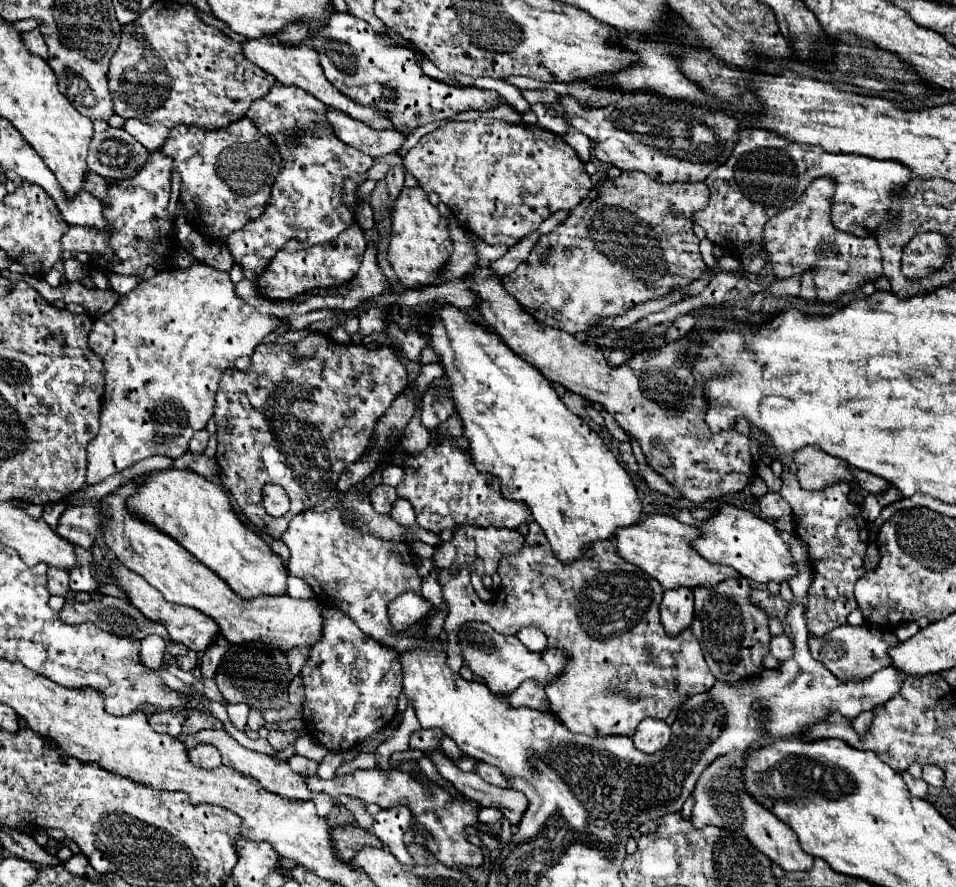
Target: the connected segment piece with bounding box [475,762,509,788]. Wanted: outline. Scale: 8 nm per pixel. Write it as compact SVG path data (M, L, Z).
M477 762L477 772L485 782L493 784L493 786L501 786L501 788L509 788L509 784L505 782L505 778L501 776L501 772L497 768L493 768L491 764L485 764L485 762Z

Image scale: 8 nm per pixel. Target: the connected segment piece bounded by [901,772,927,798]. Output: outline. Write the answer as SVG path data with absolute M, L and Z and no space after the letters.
M903 772L901 776L903 776L903 780L907 782L909 792L911 792L913 796L917 796L917 798L925 798L925 796L927 796L927 782L925 782L925 780L921 780L921 778L915 780L915 778L911 778L909 772Z

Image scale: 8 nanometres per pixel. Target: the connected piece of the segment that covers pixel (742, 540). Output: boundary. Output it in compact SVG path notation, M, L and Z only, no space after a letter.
M719 504L715 512L701 520L699 538L693 540L693 548L709 562L725 564L735 568L741 576L755 580L755 582L769 582L769 580L789 580L795 574L793 558L789 554L789 546L777 534L773 522L767 522L745 508L737 508L735 504Z

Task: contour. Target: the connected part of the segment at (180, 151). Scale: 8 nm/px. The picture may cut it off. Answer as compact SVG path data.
M247 116L217 132L177 124L169 130L161 152L173 158L173 170L181 176L181 208L189 214L189 224L205 240L221 244L225 244L231 232L241 230L247 222L261 216L281 170L277 146Z

